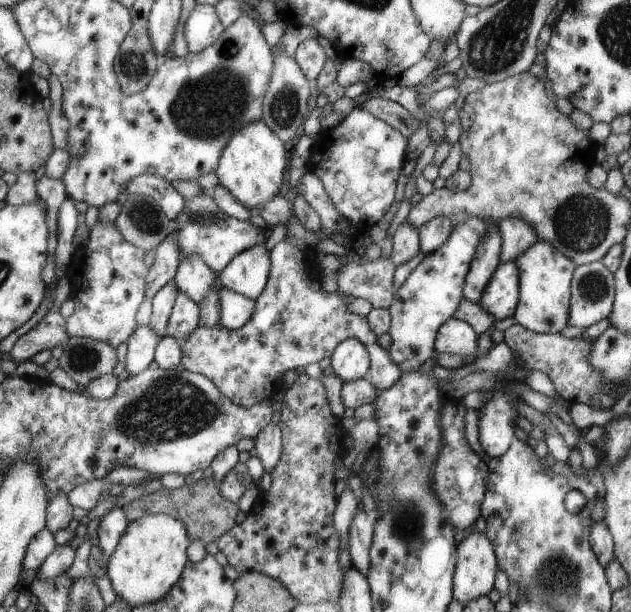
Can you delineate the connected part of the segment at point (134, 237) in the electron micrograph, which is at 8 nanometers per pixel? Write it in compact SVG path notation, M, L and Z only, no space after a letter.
M129 195L115 223L130 244L146 252L156 248L174 229L173 217L146 195Z

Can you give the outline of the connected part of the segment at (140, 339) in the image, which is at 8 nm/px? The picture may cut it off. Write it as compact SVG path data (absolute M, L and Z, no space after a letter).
M143 325L126 342L127 354L125 375L134 376L150 366L155 360L156 350L161 337L150 328Z

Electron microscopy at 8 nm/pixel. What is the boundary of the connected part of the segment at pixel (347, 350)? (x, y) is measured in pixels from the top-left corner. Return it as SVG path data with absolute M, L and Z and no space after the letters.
M357 338L344 340L333 352L331 366L344 383L367 378L372 366L369 349Z

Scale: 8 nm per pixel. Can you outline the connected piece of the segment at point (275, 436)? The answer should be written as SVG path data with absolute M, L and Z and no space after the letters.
M271 422L268 424L261 434L255 438L255 443L256 454L262 462L264 473L274 472L274 468L280 462L284 446L280 423Z

